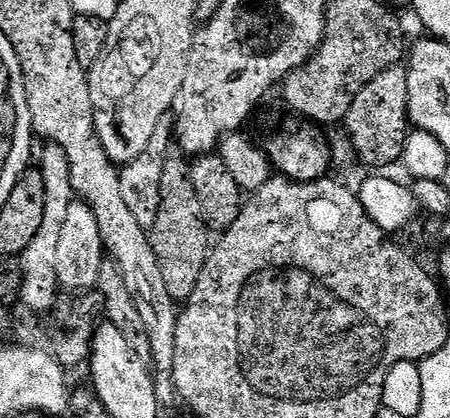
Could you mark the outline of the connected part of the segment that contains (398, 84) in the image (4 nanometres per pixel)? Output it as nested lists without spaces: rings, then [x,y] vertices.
[[[401,64],[380,71],[380,75],[376,75],[376,79],[372,79],[356,99],[352,99],[352,107],[348,107],[344,122],[345,136],[351,150],[364,164],[390,165],[401,158],[410,120],[407,103],[408,75]]]

